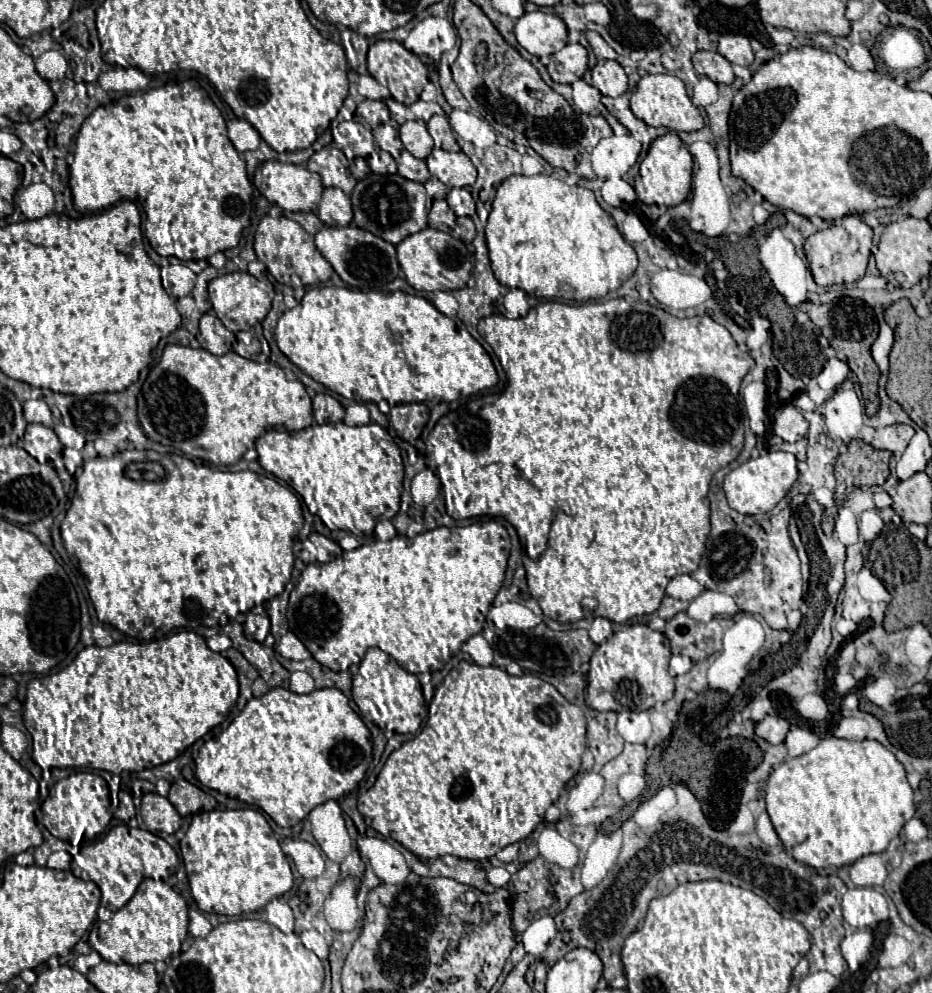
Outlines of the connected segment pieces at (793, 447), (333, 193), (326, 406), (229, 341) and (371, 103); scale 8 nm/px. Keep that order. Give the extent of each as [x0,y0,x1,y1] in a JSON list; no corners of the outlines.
[[768,403,808,461],[318,187,352,227],[314,393,344,425],[196,315,235,355],[353,99,390,129]]

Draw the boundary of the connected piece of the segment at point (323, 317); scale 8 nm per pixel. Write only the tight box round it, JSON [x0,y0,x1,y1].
[276,287,498,415]

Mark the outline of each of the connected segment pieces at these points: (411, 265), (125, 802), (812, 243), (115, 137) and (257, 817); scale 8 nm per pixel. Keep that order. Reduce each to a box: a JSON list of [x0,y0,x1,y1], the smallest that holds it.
[[396,227,472,291],[114,790,136,824],[804,215,872,287],[70,81,254,261],[180,809,294,917]]

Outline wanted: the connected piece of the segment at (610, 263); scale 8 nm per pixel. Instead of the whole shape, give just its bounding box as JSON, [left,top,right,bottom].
[486,175,638,299]

